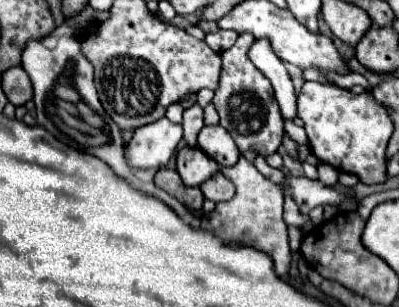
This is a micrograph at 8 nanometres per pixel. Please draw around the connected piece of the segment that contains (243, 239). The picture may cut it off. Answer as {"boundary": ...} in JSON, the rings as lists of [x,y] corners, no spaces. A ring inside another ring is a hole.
{"boundary":[[[243,155],[233,167],[223,167],[221,173],[235,185],[237,193],[231,201],[217,203],[215,211],[203,217],[201,225],[219,225],[219,227],[207,227],[207,229],[225,243],[243,243],[243,245],[255,247],[257,251],[267,253],[273,259],[275,273],[279,277],[285,277],[291,267],[293,253],[289,249],[287,225],[283,221],[283,193],[273,183],[269,183],[255,169],[255,165],[249,163]]]}

